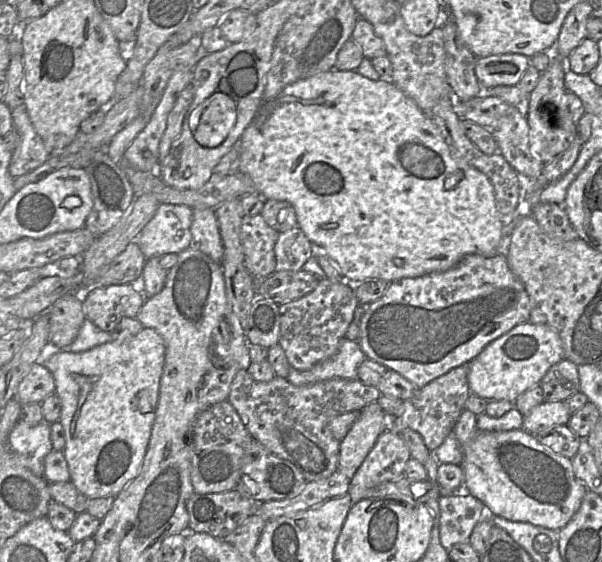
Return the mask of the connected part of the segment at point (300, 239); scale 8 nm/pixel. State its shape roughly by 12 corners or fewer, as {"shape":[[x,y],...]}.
{"shape":[[299,227],[279,233],[276,272],[298,271],[313,256]]}

